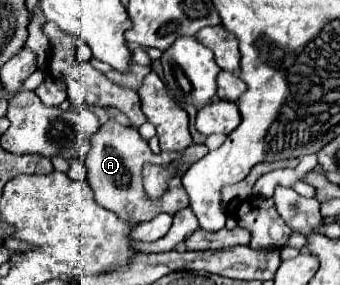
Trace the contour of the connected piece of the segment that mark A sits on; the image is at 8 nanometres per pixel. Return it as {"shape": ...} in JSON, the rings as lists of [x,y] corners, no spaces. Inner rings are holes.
{"shape":[[[105,122],[99,132],[95,132],[95,136],[91,136],[91,152],[87,154],[87,174],[89,174],[89,184],[95,192],[95,200],[117,212],[121,218],[129,218],[131,222],[139,224],[145,220],[153,220],[157,214],[167,212],[167,214],[175,214],[181,208],[189,206],[189,196],[185,192],[185,188],[181,186],[181,174],[197,160],[201,160],[207,154],[207,146],[203,144],[195,144],[189,146],[185,152],[161,152],[161,154],[153,154],[147,140],[143,140],[139,136],[139,132],[131,126],[119,126],[113,122]],[[173,160],[179,160],[179,174],[175,176],[175,180],[169,182],[169,190],[165,196],[161,196],[159,200],[149,200],[147,194],[143,192],[143,184],[141,184],[141,170],[143,164],[151,162],[151,164],[169,164]]]}

